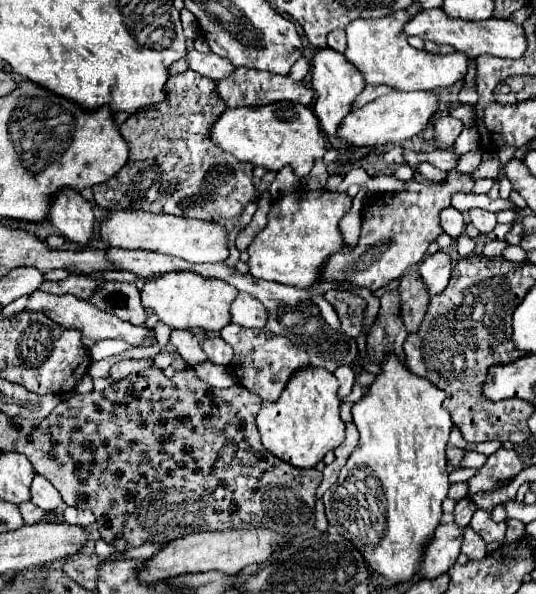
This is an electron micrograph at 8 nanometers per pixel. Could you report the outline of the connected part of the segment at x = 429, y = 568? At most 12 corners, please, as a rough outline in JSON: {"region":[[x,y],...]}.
{"region":[[437,526],[419,568],[423,578],[445,574],[461,554],[463,530]]}

